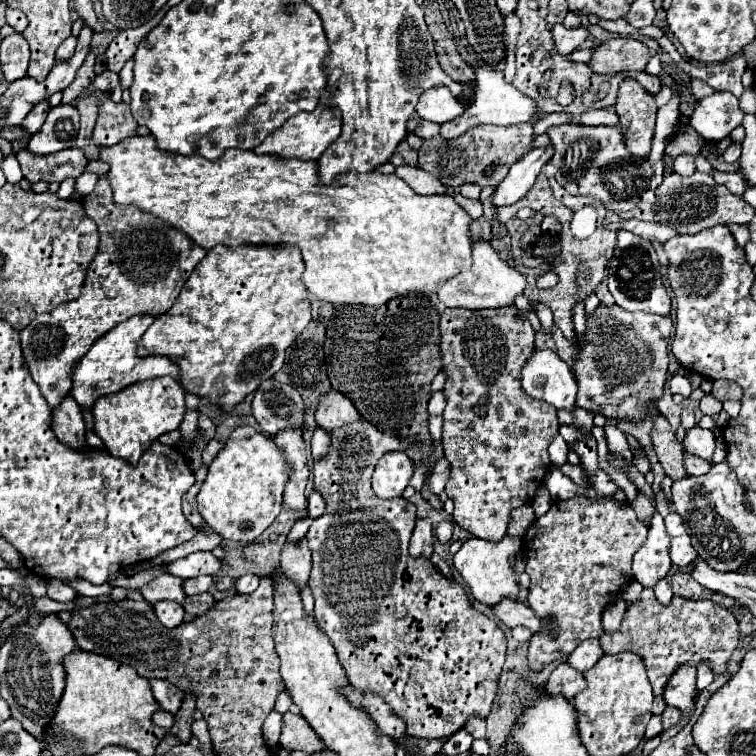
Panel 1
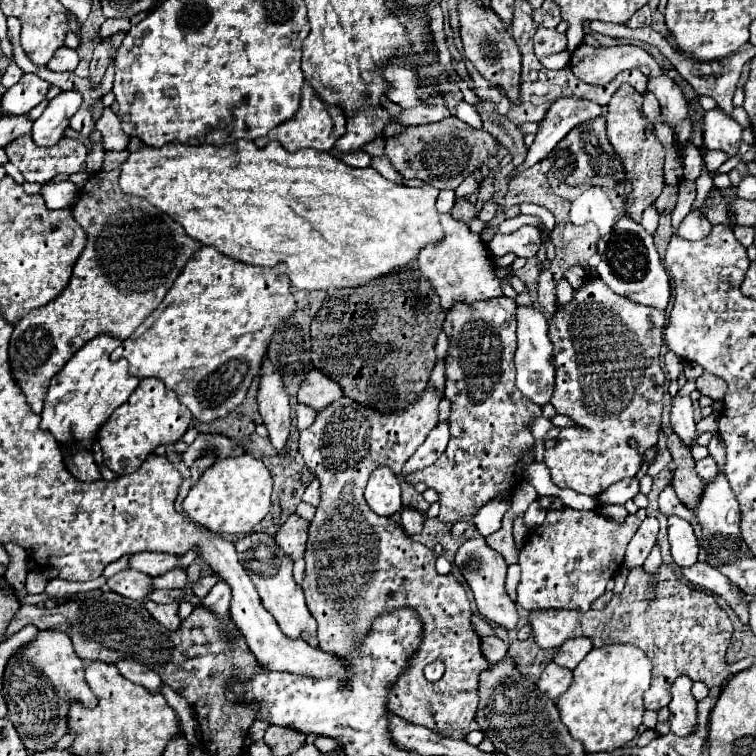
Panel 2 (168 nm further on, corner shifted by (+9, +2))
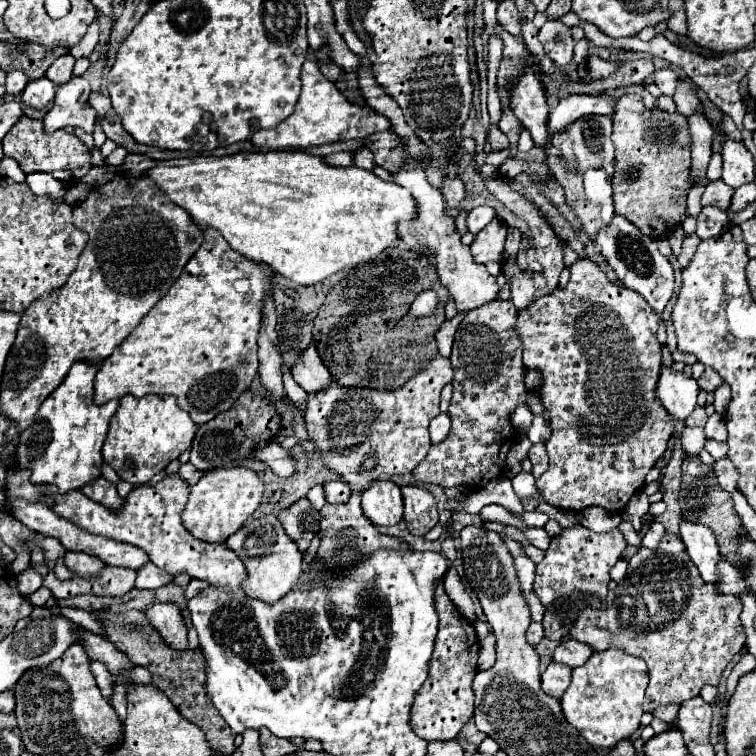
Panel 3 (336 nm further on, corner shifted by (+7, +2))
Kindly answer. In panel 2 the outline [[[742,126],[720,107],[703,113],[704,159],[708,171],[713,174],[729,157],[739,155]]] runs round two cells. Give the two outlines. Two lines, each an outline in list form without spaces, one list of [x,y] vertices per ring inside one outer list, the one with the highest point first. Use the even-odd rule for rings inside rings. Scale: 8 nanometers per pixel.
[[[720,107],[703,113],[703,144],[705,149],[717,149],[729,157],[739,155],[742,126]]]
[[[705,149],[704,154],[705,165],[711,174],[726,163],[729,158],[728,153],[717,149]]]

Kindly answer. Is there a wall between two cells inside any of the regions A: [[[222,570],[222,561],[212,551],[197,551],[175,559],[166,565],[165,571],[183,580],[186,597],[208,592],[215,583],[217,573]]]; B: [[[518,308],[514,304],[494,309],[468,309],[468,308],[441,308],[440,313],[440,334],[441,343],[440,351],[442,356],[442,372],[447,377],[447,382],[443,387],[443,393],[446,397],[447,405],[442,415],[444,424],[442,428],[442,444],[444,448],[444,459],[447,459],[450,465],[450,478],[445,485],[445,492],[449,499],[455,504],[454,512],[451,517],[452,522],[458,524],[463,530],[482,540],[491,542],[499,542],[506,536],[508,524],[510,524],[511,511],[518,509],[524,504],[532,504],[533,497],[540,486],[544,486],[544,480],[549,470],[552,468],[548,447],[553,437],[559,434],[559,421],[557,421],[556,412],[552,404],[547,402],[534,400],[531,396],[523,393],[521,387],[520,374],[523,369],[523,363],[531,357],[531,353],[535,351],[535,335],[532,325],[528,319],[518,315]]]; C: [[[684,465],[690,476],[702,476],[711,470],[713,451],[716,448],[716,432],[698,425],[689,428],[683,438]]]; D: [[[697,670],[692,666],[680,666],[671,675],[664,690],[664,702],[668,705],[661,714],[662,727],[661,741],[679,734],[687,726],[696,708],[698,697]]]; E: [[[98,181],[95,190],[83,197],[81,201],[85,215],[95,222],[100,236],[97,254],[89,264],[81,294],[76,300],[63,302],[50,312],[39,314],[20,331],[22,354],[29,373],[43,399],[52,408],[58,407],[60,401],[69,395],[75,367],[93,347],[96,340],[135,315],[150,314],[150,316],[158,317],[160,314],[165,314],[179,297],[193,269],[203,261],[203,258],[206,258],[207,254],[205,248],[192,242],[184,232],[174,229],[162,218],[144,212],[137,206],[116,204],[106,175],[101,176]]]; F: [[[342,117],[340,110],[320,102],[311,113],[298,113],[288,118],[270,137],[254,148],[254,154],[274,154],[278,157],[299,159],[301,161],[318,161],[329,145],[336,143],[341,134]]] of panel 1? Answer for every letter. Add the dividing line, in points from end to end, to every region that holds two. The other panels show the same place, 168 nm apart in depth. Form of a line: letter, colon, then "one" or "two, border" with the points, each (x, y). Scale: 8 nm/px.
A: two, border (214, 578), (211, 575), (201, 574), (187, 577), (183, 581)
B: one
C: two, border (685, 453), (688, 452), (710, 461)
D: two, border (668, 706), (674, 706), (681, 715), (677, 723), (664, 729)
E: one
F: one

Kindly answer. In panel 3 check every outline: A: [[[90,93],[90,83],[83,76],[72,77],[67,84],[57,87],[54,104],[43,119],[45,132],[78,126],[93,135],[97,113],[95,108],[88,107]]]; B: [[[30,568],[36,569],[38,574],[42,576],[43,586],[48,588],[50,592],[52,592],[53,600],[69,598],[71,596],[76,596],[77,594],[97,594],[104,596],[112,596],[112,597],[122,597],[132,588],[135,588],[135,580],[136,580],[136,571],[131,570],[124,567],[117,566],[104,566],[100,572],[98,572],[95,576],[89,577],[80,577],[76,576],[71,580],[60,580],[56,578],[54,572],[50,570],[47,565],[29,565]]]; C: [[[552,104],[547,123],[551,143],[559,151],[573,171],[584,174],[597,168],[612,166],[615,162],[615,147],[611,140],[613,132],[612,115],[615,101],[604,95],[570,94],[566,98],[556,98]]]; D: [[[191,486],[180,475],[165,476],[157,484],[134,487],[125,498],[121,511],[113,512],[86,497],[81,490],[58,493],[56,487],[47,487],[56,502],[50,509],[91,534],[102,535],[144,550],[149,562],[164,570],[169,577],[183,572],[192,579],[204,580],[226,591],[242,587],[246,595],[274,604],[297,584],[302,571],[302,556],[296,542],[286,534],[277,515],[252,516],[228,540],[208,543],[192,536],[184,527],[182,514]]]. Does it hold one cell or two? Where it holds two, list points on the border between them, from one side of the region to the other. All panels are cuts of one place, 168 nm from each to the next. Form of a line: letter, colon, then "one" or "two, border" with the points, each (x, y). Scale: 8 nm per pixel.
A: one
B: one
C: two, border (611, 116), (606, 114), (582, 115), (551, 135)
D: two, border (222, 545), (230, 548), (243, 563), (246, 575), (241, 586)

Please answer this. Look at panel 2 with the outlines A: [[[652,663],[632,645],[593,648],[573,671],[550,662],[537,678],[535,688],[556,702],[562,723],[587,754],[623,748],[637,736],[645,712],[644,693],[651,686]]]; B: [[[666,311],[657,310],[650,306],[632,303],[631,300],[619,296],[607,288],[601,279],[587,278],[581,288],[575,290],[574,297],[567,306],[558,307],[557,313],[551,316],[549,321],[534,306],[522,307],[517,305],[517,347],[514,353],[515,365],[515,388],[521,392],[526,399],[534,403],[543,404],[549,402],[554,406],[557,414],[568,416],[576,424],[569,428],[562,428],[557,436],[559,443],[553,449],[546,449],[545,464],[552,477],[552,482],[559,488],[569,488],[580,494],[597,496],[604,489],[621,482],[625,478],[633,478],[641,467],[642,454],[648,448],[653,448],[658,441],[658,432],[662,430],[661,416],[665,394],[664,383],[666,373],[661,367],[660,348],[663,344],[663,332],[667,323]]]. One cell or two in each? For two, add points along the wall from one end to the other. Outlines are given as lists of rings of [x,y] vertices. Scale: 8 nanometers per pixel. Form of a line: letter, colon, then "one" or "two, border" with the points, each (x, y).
A: two, border (573, 671), (571, 683), (557, 698), (557, 701)
B: two, border (549, 321), (547, 336), (553, 346), (555, 377), (553, 391), (548, 400)

